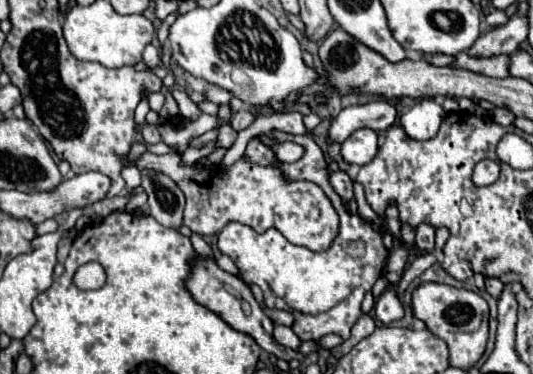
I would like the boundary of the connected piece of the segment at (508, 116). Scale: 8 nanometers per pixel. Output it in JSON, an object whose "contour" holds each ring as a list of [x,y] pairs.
{"contour":[[[493,108],[493,110],[489,112],[489,116],[491,116],[497,124],[501,124],[501,126],[509,126],[509,124],[513,124],[513,120],[515,120],[513,112],[509,112],[509,110],[505,110],[505,108]]]}

